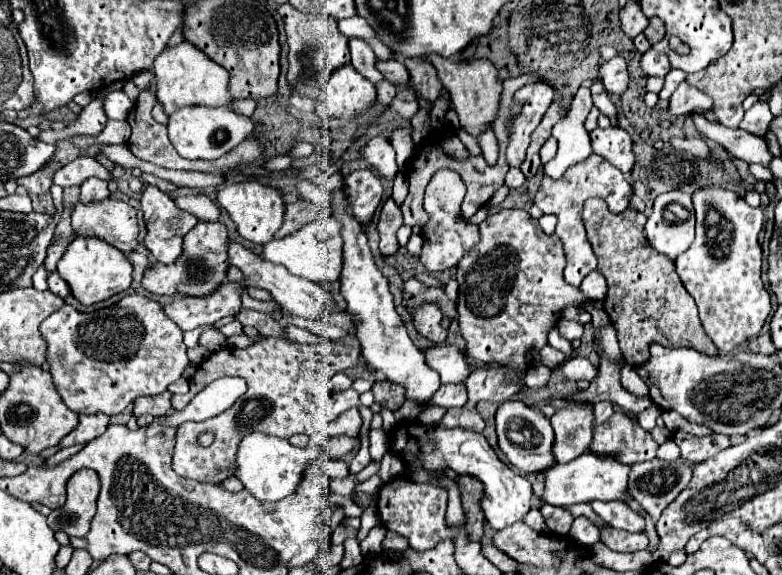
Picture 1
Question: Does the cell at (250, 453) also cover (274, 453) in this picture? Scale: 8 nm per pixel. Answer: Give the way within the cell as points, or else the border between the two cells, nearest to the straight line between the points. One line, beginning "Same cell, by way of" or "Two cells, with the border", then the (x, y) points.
Same cell, by way of (262, 450)

